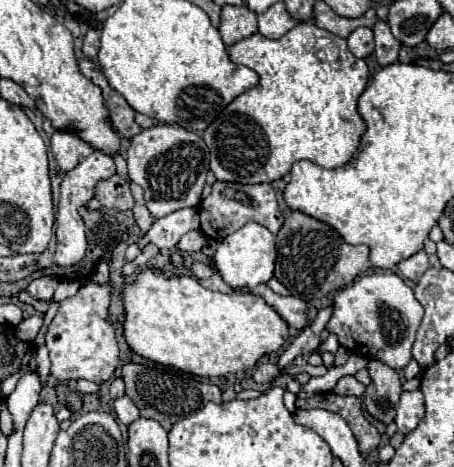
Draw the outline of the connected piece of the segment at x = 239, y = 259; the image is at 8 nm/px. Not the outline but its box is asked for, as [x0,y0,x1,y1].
[214,222,276,290]

